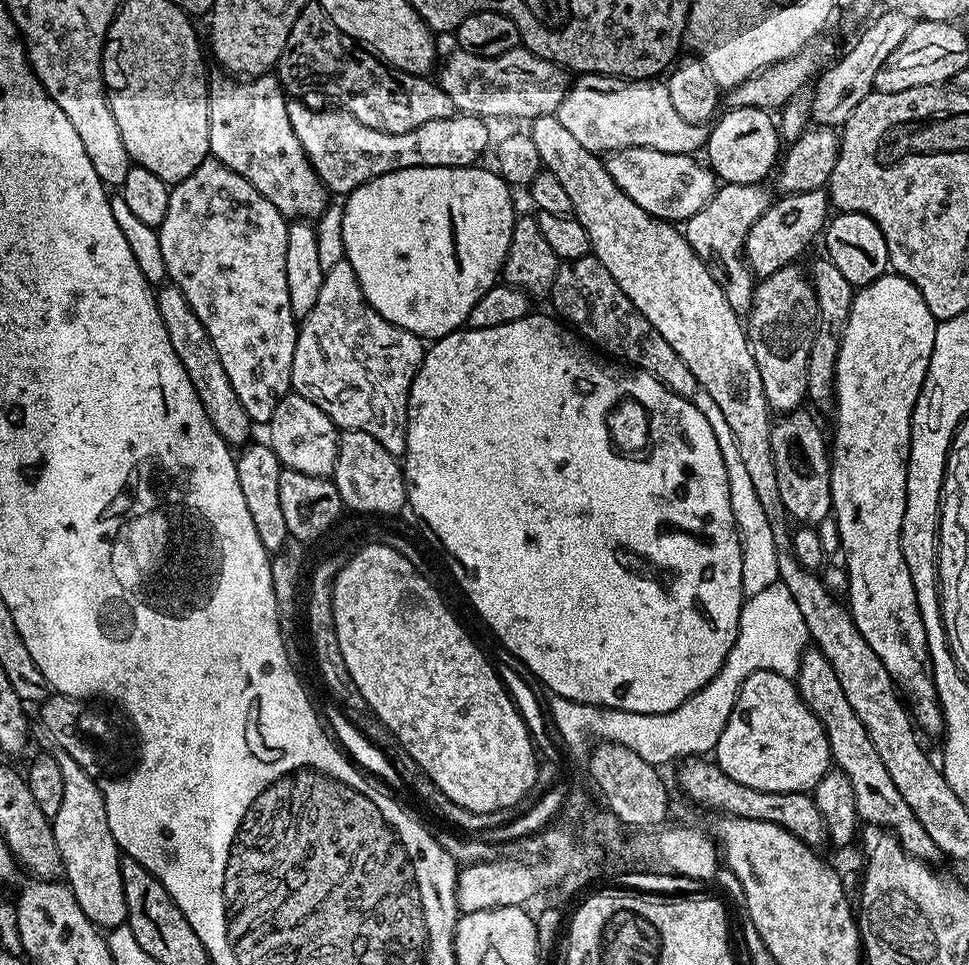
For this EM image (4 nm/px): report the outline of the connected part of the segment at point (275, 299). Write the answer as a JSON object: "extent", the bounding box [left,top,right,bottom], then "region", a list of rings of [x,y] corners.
{"extent":[159,158,298,425],"region":[[[209,158],[182,182],[171,185],[170,206],[166,206],[166,218],[159,226],[160,245],[162,246],[162,262],[166,262],[167,279],[186,294],[186,302],[190,302],[190,310],[202,318],[202,326],[206,326],[206,334],[210,334],[210,342],[214,342],[214,350],[218,350],[218,358],[226,370],[226,378],[230,378],[230,386],[234,386],[234,394],[238,394],[238,402],[246,410],[246,414],[257,425],[267,425],[281,398],[289,395],[292,386],[292,363],[294,362],[294,346],[298,331],[298,318],[292,313],[290,306],[290,290],[286,290],[286,238],[289,221],[274,206],[274,202],[266,202],[242,174],[234,174],[221,160]]]}

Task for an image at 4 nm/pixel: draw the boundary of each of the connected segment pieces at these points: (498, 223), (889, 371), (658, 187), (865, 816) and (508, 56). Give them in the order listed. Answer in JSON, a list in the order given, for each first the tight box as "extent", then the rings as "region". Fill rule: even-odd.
[{"extent":[343,167,518,342],"region":[[[491,167],[407,168],[382,174],[347,193],[343,201],[344,254],[358,274],[366,302],[386,322],[431,342],[463,329],[474,302],[501,279],[518,211],[512,205],[513,189]]]},{"extent":[830,274,944,734],"region":[[[885,274],[863,285],[853,295],[852,309],[840,333],[836,363],[836,429],[830,432],[830,490],[836,532],[848,555],[848,610],[870,650],[882,658],[882,666],[886,666],[890,678],[902,693],[917,729],[924,731],[925,728],[928,732],[940,734],[944,731],[944,712],[932,681],[926,626],[918,610],[914,582],[910,582],[910,570],[900,545],[900,527],[906,514],[906,474],[912,441],[912,415],[930,366],[937,323],[922,294],[905,276]]]},{"extent":[605,147,718,224],"region":[[[628,147],[626,150],[611,153],[605,159],[605,164],[614,182],[628,197],[634,199],[638,206],[652,217],[680,224],[696,214],[713,197],[718,187],[716,174],[707,165],[703,163],[700,165],[694,160],[696,160],[695,157],[690,154],[674,155],[666,154],[664,151],[650,150],[648,147]]]},{"extent":[794,646,940,862],"region":[[[815,646],[805,648],[794,683],[806,707],[819,718],[826,730],[826,738],[832,751],[831,763],[849,779],[859,819],[863,823],[865,820],[868,824],[884,828],[880,830],[887,830],[914,858],[925,862],[935,861],[940,856],[938,846],[934,846],[934,841],[930,834],[926,834],[922,822],[914,818],[914,810],[910,810],[910,806],[906,806],[906,801],[902,799],[902,794],[898,794],[886,765],[882,758],[878,758],[878,750],[874,750],[874,742],[870,742],[870,734],[866,734],[866,726],[858,722],[858,714],[854,714],[854,709],[846,699],[842,685],[838,683],[838,674],[834,674],[834,666],[826,662],[826,654],[819,652]]]},{"extent":[438,46,570,118],"region":[[[521,46],[510,50],[501,56],[475,56],[469,52],[453,51],[454,54],[445,62],[441,63],[438,83],[450,98],[454,98],[454,106],[461,113],[489,118],[488,116],[550,116],[555,114],[562,106],[570,87],[569,73],[560,65],[550,62],[546,58],[534,55],[527,48]]]}]

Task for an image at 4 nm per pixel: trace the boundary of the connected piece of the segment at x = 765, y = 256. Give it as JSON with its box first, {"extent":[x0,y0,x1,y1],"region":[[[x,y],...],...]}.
{"extent":[744,188,830,278],"region":[[[824,188],[810,190],[806,193],[790,193],[781,195],[781,200],[773,199],[768,205],[768,209],[750,226],[750,234],[744,243],[744,258],[748,261],[749,268],[757,277],[763,278],[782,270],[787,264],[799,261],[800,255],[812,244],[812,239],[819,237],[823,233],[830,219],[830,201],[828,193]]]}

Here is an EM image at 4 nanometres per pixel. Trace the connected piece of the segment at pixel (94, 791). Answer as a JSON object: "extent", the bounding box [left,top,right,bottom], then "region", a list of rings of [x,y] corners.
{"extent":[50,748,128,930],"region":[[[56,748],[54,755],[58,770],[62,770],[62,806],[50,819],[54,842],[58,842],[63,879],[71,888],[78,906],[82,906],[82,914],[86,914],[92,924],[101,930],[114,929],[127,921],[128,911],[120,869],[122,853],[114,834],[110,834],[104,796],[99,783],[86,774],[66,750]]]}

